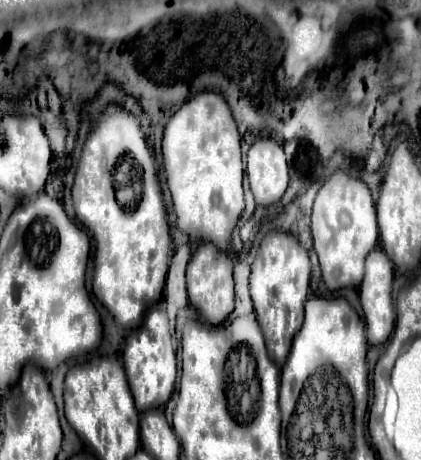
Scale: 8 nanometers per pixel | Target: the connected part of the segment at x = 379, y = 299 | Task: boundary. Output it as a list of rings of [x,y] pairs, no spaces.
[[[376,247],[366,259],[366,275],[360,285],[360,301],[366,315],[366,333],[370,345],[382,345],[388,341],[396,313],[392,305],[394,265],[380,247]]]

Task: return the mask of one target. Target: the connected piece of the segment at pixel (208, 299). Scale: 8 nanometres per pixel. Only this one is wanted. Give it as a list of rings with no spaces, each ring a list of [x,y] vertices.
[[[202,243],[188,263],[186,283],[188,283],[190,305],[212,325],[222,323],[234,309],[232,267],[234,267],[234,263],[230,261],[230,257],[226,253],[222,253],[220,249],[216,249],[212,243]]]

